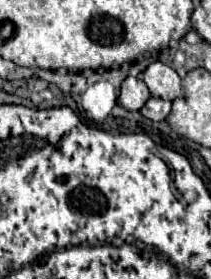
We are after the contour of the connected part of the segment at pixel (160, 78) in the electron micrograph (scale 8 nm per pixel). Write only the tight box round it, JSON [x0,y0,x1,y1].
[143,61,183,99]

